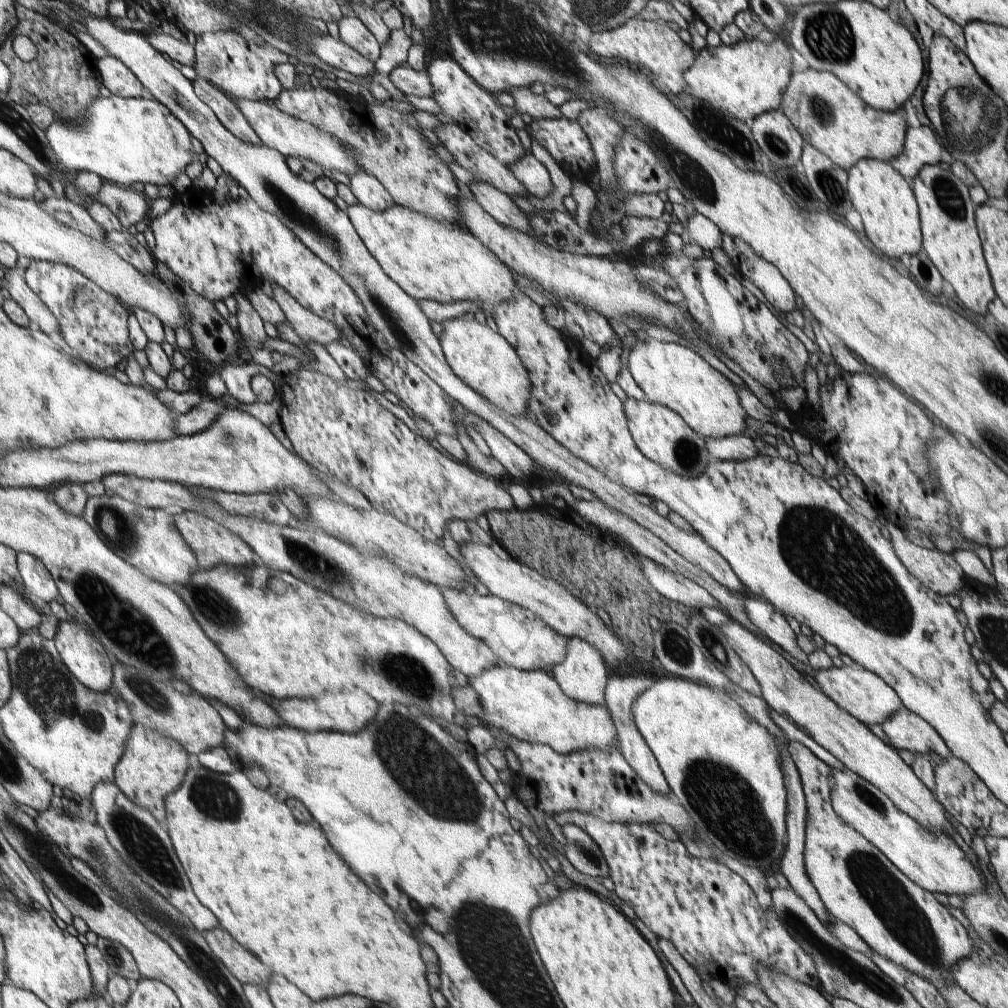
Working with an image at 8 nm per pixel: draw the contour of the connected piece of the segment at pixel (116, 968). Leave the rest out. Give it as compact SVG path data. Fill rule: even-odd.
M97 938L95 940L95 948L103 956L103 960L107 960L109 976L119 974L129 984L135 984L135 982L141 980L141 974L137 972L131 954L123 946L119 946L117 942L111 942L111 940Z

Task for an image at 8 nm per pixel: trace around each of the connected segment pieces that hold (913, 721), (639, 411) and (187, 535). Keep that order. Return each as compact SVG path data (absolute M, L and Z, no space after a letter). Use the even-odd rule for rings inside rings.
M903 706L891 712L885 720L877 722L883 736L887 738L887 744L895 752L911 752L911 754L923 754L929 756L931 752L939 758L951 756L941 738L935 734L935 730L929 728L927 722L923 722L919 716L911 714Z
M625 398L623 412L625 412L627 430L635 448L653 464L659 464L661 468L671 470L679 476L695 476L709 462L709 456L703 446L703 438L697 436L693 430L689 430L689 426L673 410L667 410L665 406L659 406L647 400Z
M179 512L179 514L171 514L171 518L175 520L175 530L179 532L179 536L183 536L183 542L187 544L187 548L191 548L191 554L195 556L199 568L207 570L211 566L219 566L219 564L237 564L237 566L247 566L255 562L255 554L253 550L235 534L231 534L227 528L219 526L215 520L209 520L205 516L199 516L195 512Z

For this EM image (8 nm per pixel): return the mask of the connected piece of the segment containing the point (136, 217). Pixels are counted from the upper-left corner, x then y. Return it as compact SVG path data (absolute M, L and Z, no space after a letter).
M105 182L95 200L107 204L107 208L119 220L121 230L125 230L125 232L135 222L147 220L149 200L143 194L139 194L139 192L131 190L131 188L123 188L123 186L115 186L115 184Z

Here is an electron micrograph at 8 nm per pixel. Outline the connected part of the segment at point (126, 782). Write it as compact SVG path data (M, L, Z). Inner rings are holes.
M133 724L131 734L127 734L127 742L123 742L123 758L115 762L115 778L113 784L119 786L119 790L137 802L139 806L147 808L159 824L165 822L165 798L173 790L179 790L183 786L183 778L187 776L187 752L171 738L161 736L159 732Z

